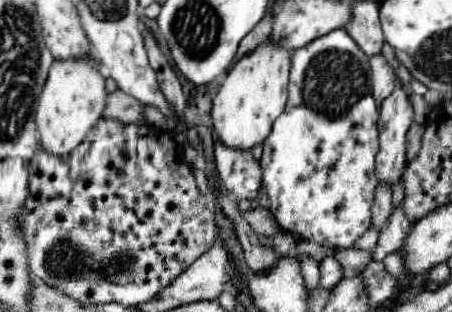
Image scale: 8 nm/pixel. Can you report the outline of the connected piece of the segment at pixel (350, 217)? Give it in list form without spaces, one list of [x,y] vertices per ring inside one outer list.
[[[332,30],[330,33],[317,37],[314,41],[303,45],[301,48],[294,49],[291,53],[292,69],[288,87],[288,100],[283,113],[277,116],[272,123],[270,135],[263,141],[262,154],[258,159],[262,171],[262,186],[264,187],[269,199],[268,211],[274,217],[279,231],[290,233],[297,238],[311,243],[317,243],[321,247],[351,248],[357,239],[369,229],[372,224],[372,203],[375,195],[375,188],[378,184],[375,176],[375,157],[380,150],[378,141],[378,108],[372,96],[372,74],[370,69],[370,56],[368,56],[359,45],[351,38],[351,35],[343,30]]]

